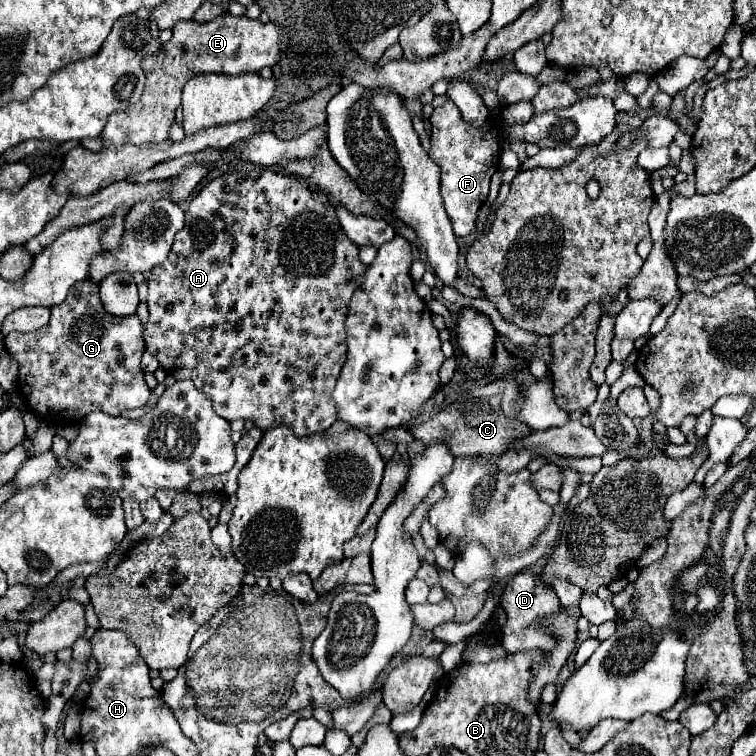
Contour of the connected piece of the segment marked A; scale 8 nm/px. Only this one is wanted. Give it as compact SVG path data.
M270 170L262 173L226 173L210 181L190 203L186 211L186 225L182 233L174 239L174 249L170 257L154 267L148 277L148 327L144 333L146 349L160 361L160 367L170 373L174 379L190 379L196 389L206 393L212 401L212 409L228 419L250 419L260 429L270 429L274 425L290 427L298 437L314 435L330 429L336 421L336 409L332 401L332 391L338 379L338 373L346 361L346 333L344 319L348 313L348 303L358 287L360 275L366 271L366 265L358 261L358 245L354 245L340 229L336 209L328 203L322 191L312 191L300 179L278 175Z

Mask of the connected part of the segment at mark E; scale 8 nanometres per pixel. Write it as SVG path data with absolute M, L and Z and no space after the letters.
M230 13L216 17L208 23L178 21L172 29L172 39L154 55L144 59L146 87L136 105L108 117L102 137L106 147L120 145L146 145L168 139L168 129L174 121L174 111L180 105L180 93L190 75L196 73L258 73L262 67L278 65L280 31L274 23L260 23L258 19L234 17Z

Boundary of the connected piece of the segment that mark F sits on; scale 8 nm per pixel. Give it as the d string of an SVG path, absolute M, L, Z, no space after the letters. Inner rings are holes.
M446 99L446 103L442 107L436 107L432 117L430 117L430 123L432 123L432 133L430 133L430 159L438 163L440 171L442 171L442 177L440 177L440 195L444 199L444 207L446 207L446 213L452 221L452 227L454 227L454 233L456 237L464 237L468 235L474 225L476 225L476 213L478 209L486 203L488 199L488 185L490 185L490 177L498 171L498 157L500 157L500 137L498 133L478 133L478 127L472 127L468 125L462 117L460 117L460 111L458 107Z

